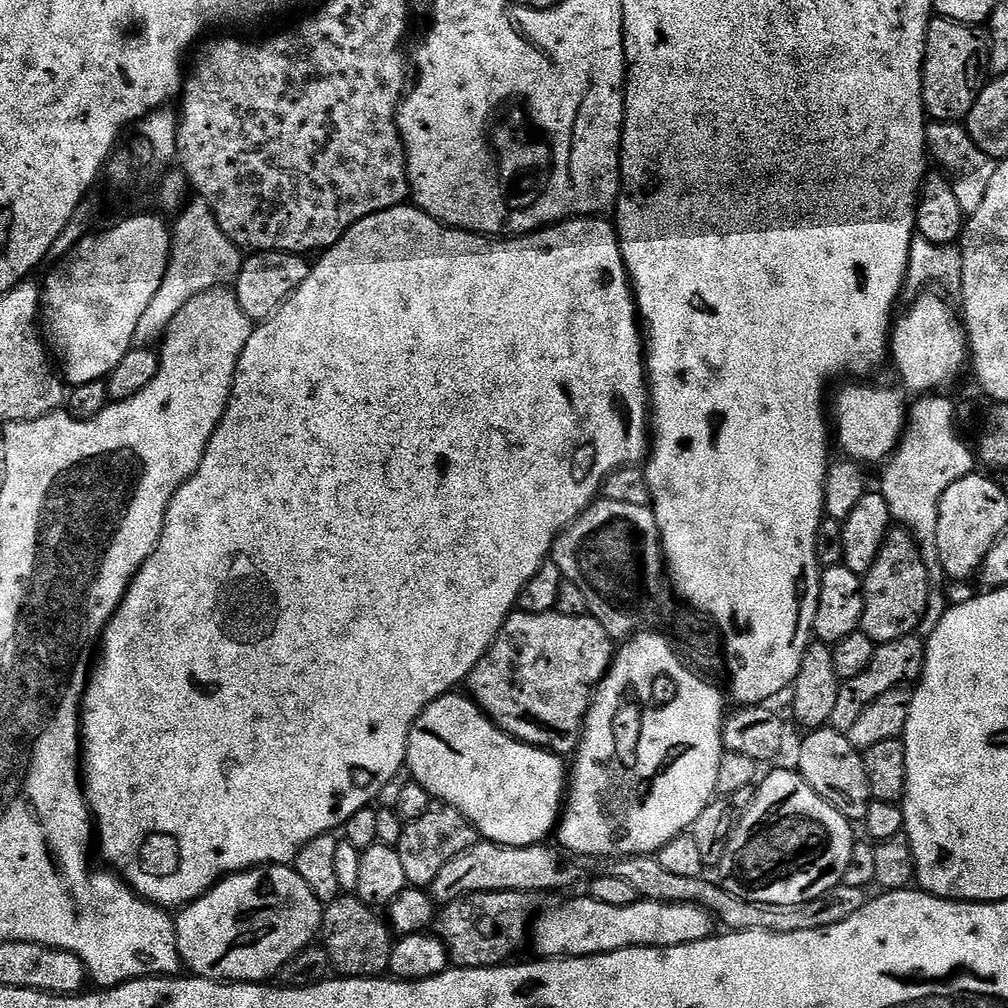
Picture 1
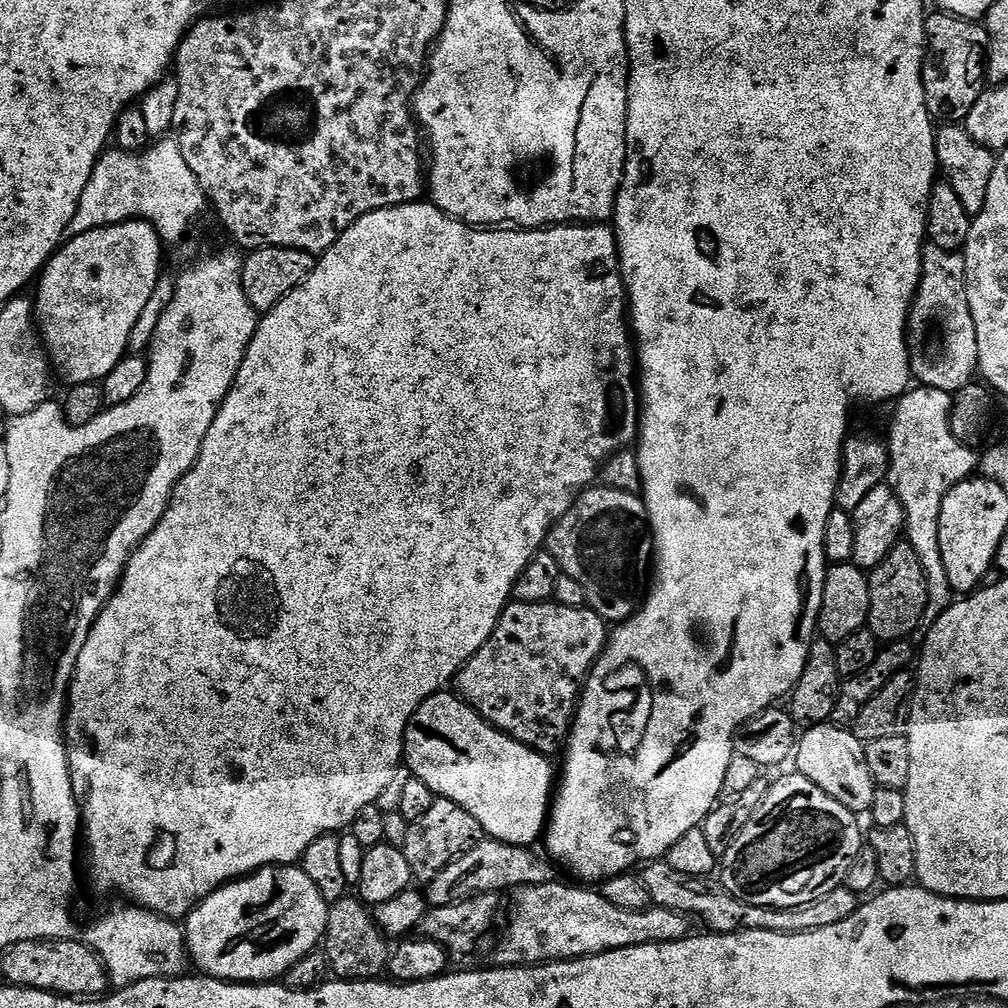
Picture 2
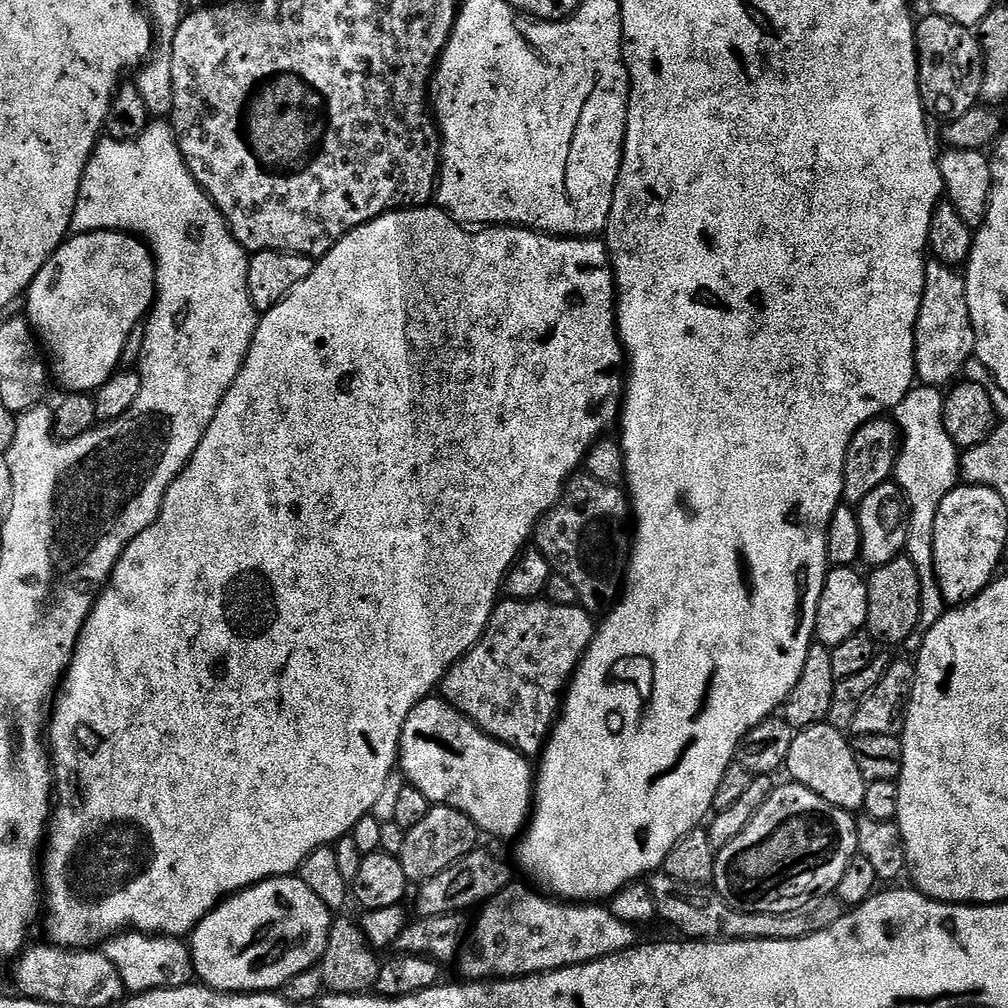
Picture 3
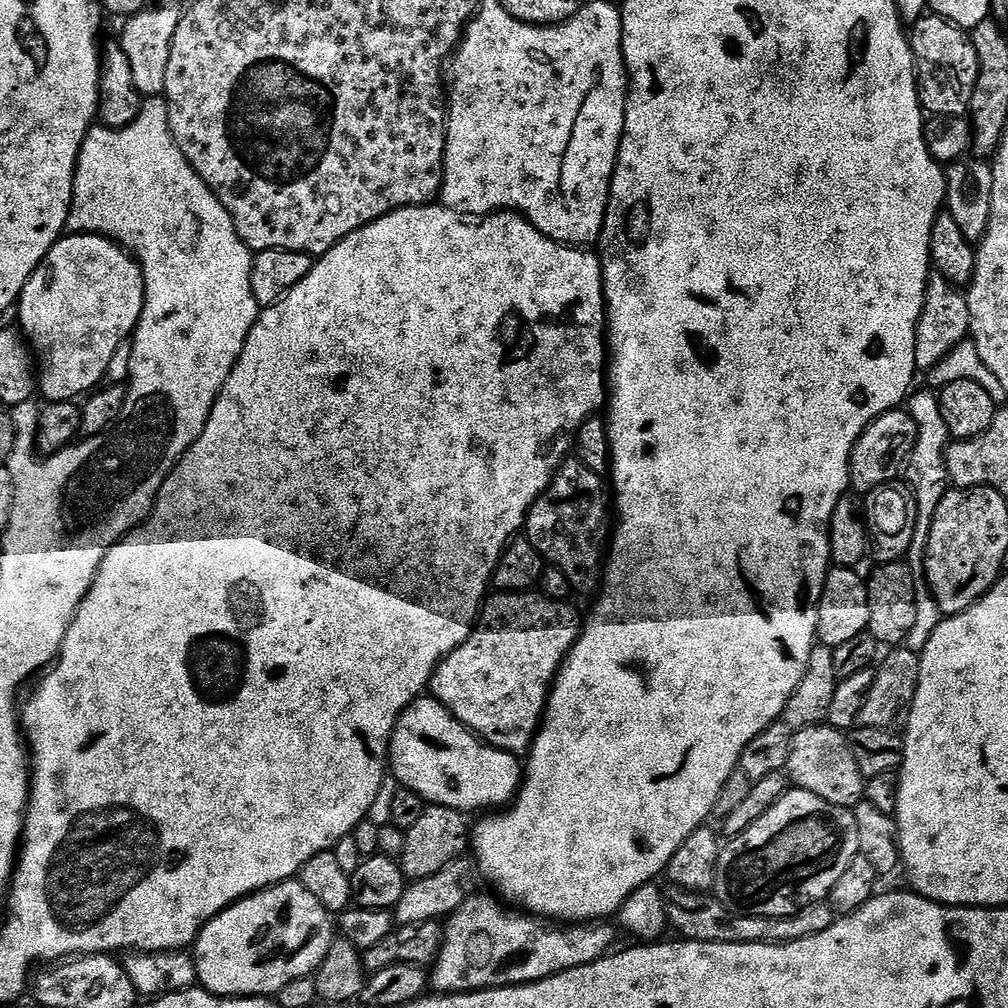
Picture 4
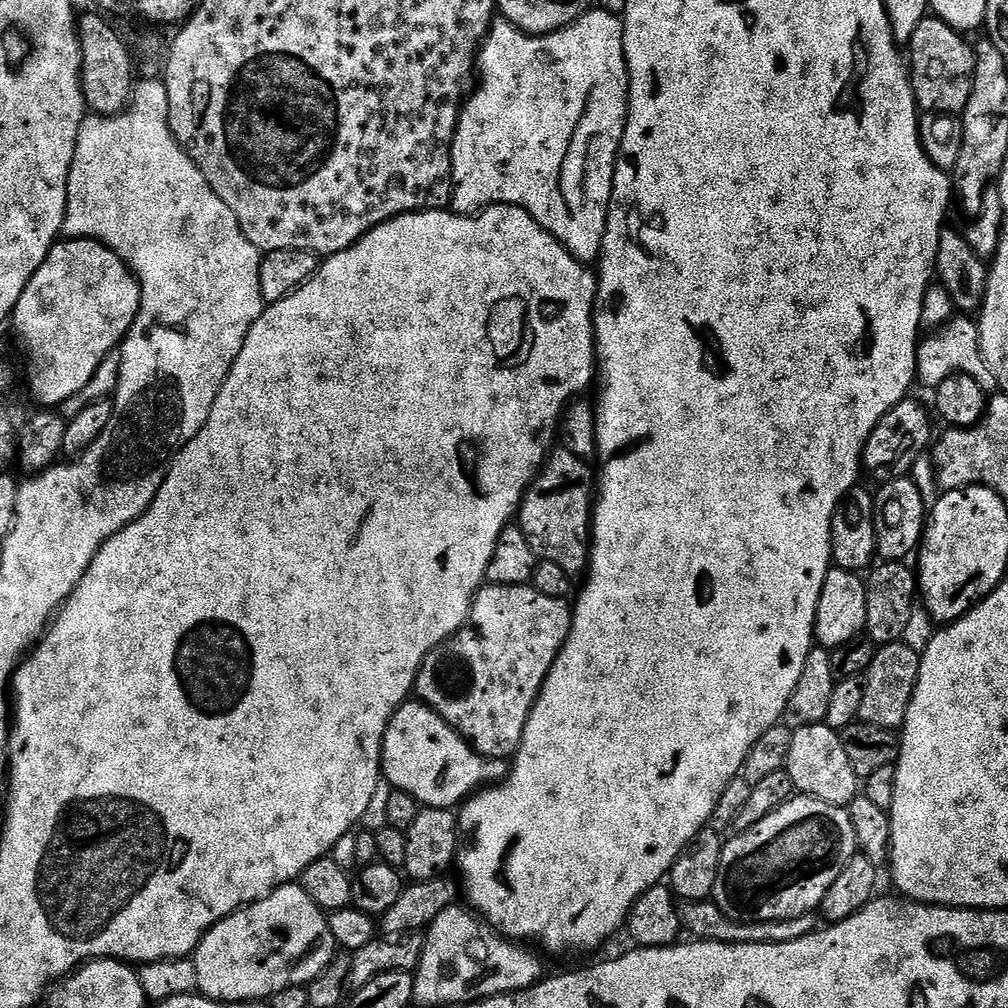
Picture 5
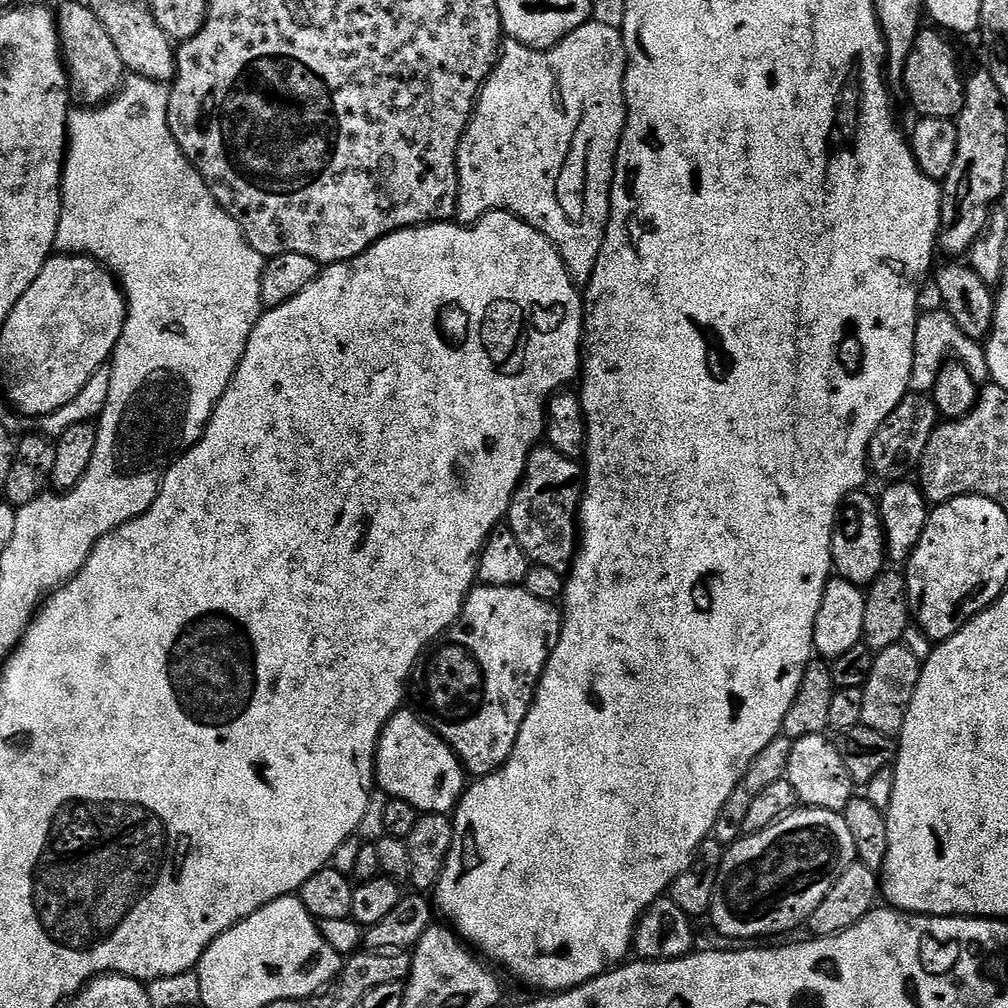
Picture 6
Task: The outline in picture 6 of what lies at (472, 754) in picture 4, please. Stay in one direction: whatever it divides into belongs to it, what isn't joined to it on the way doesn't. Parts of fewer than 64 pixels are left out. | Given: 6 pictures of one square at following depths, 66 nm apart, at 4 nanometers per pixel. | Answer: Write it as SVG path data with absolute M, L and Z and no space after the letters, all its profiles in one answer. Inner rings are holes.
M401 710L394 713L386 722L376 747L375 779L379 787L381 784L388 791L389 797L402 797L422 814L448 814L460 803L460 798L464 794L466 768L455 749L419 711L417 712Z

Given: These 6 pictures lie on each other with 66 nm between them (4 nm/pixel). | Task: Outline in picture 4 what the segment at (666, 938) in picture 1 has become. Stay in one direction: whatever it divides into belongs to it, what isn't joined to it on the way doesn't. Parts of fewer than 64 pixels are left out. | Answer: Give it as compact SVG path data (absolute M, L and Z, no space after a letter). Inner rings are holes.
M473 894L466 898L466 902L462 902L462 906L458 906L458 910L454 910L452 915L443 921L444 940L440 944L440 952L436 956L435 964L430 968L430 988L433 993L443 994L446 996L458 996L462 992L481 992L484 988L509 988L510 986L518 986L519 984L533 984L539 980L550 978L554 974L562 974L566 970L574 970L578 966L586 966L595 960L601 960L603 956L609 955L613 951L612 943L616 940L617 929L611 928L608 922L592 922L586 924L569 924L561 926L559 923L545 920L539 916L525 914L523 911L517 910L504 903L503 900L495 895L480 896L481 894Z

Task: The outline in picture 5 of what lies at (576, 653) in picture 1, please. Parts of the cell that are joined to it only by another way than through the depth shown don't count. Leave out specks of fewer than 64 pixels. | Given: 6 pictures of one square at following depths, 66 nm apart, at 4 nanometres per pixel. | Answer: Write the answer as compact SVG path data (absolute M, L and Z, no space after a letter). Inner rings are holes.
M485 583L472 603L470 623L452 639L435 648L424 660L416 675L415 695L463 736L485 761L507 761L515 757L534 702L540 697L544 680L572 629L572 609L573 605L568 600L546 598L546 594L534 586Z

